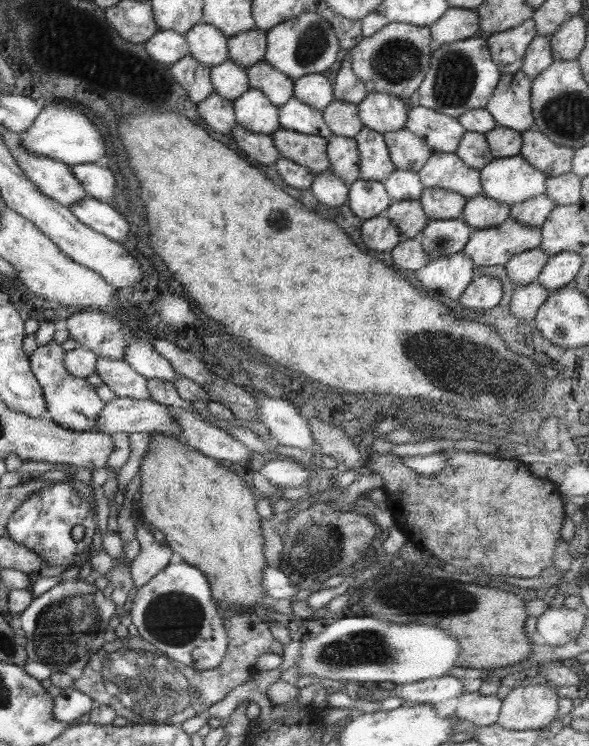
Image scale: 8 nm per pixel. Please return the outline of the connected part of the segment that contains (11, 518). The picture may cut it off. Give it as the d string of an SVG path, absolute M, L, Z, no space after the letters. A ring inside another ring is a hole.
M57 481L52 485L34 490L3 522L6 533L15 544L24 546L33 554L36 554L42 562L42 566L69 566L73 562L75 554L81 554L85 548L91 544L95 525L95 501L91 503L81 499L79 494L73 490L73 486L68 481ZM73 526L83 526L83 537L79 541L71 537Z

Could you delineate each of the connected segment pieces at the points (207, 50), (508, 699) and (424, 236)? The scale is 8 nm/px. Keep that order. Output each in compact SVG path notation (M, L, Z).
M197 23L184 34L188 54L201 66L217 66L228 60L226 38L214 26Z
M531 684L513 688L503 698L495 724L504 730L535 730L557 718L556 688Z
M461 218L434 219L413 240L421 245L431 262L461 252L469 241L470 231Z

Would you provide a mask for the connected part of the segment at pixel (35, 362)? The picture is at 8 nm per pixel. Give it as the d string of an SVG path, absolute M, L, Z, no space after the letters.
M51 340L45 345L38 346L28 356L29 366L33 376L39 383L45 401L45 416L55 424L69 430L96 430L96 416L104 402L95 394L95 387L85 382L83 378L71 376L62 367L63 349Z

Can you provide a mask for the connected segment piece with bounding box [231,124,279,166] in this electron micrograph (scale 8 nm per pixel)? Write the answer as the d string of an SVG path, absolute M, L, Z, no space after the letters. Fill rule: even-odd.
M236 124L231 129L231 136L235 146L259 164L273 165L279 157L270 135L257 134Z

